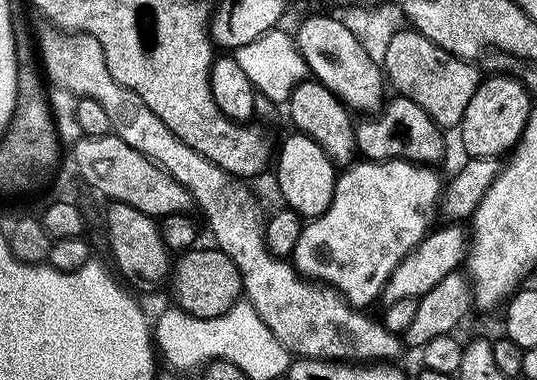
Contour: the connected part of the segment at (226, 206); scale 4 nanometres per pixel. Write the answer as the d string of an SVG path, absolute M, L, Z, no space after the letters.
M54 27L37 36L37 50L39 60L48 78L54 86L57 85L67 90L72 97L97 101L99 106L104 108L105 114L109 117L112 133L119 136L133 150L145 154L153 163L159 165L164 172L169 173L174 180L181 182L185 190L190 194L192 201L207 215L207 228L211 231L214 247L220 248L237 266L243 283L243 296L246 303L257 310L261 322L273 330L273 338L285 346L285 350L291 353L292 357L304 360L334 360L336 362L391 362L405 352L405 345L394 332L387 332L383 329L378 319L370 320L363 310L356 310L330 286L320 287L318 283L306 278L301 278L296 272L294 263L273 255L267 249L263 240L263 226L265 223L264 213L259 213L259 204L255 200L247 200L244 204L235 204L235 186L240 184L240 177L231 175L230 172L221 170L209 158L197 154L185 142L179 138L165 124L153 110L142 101L141 96L135 91L123 88L108 72L108 64L105 62L104 51L100 43L87 33L67 33L63 30L56 30Z

